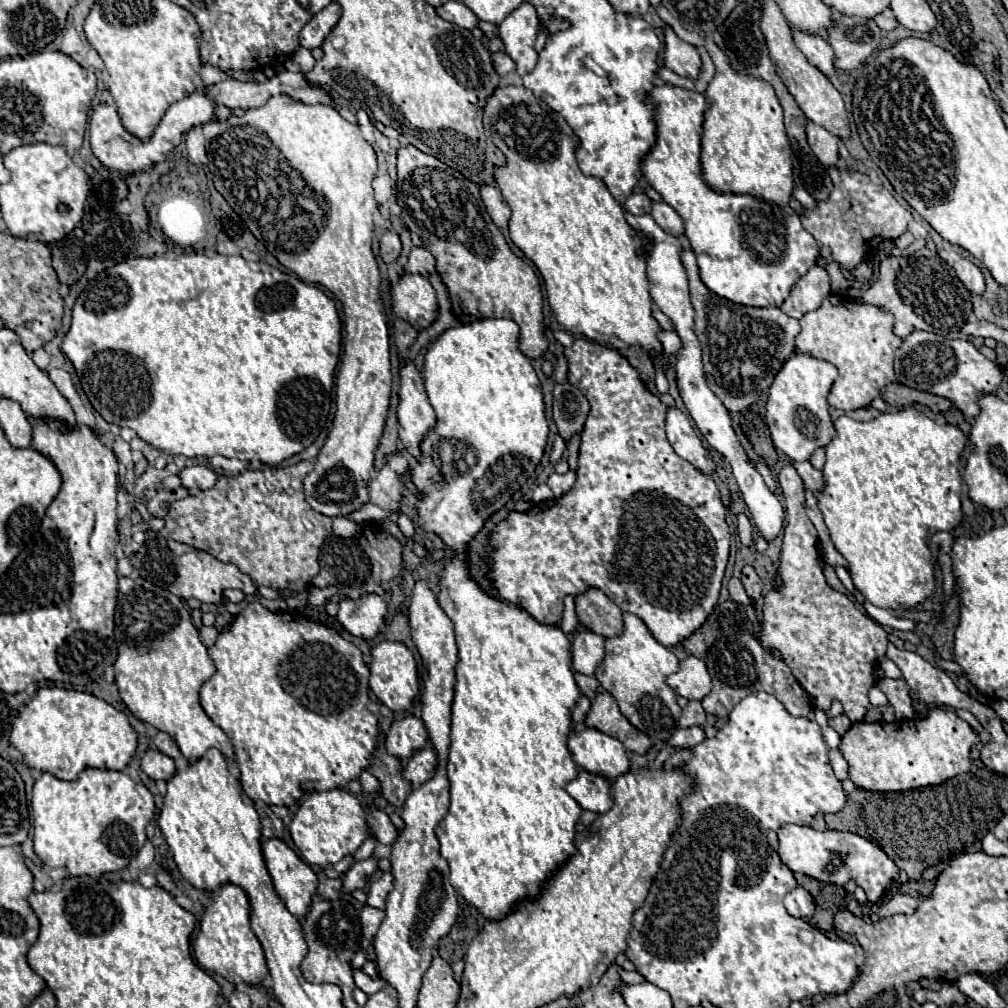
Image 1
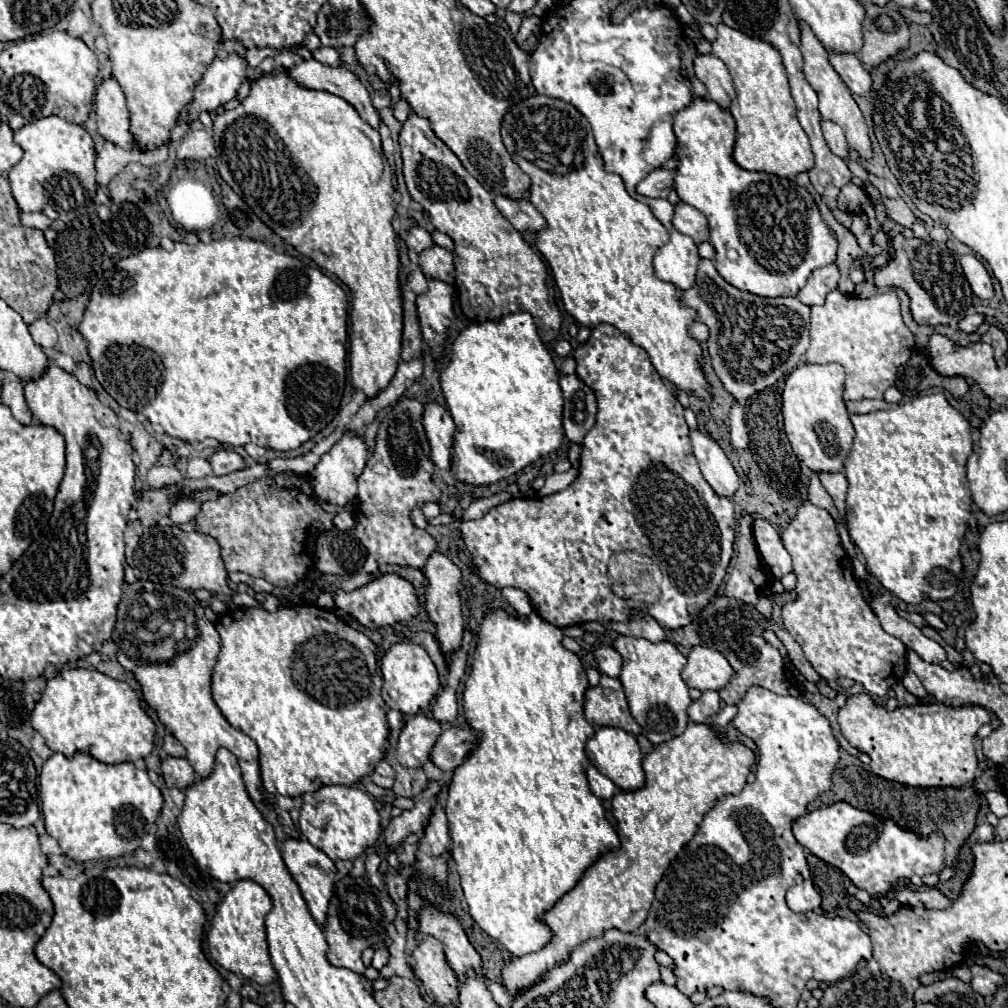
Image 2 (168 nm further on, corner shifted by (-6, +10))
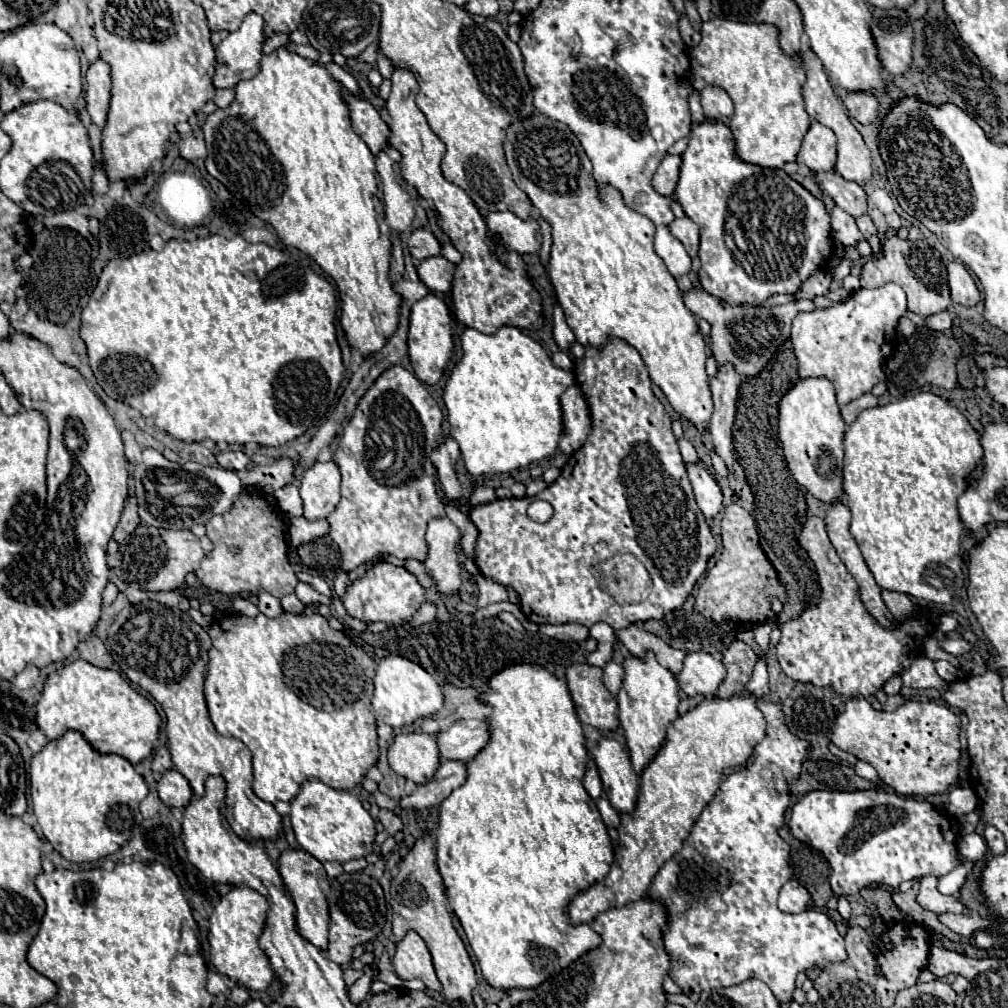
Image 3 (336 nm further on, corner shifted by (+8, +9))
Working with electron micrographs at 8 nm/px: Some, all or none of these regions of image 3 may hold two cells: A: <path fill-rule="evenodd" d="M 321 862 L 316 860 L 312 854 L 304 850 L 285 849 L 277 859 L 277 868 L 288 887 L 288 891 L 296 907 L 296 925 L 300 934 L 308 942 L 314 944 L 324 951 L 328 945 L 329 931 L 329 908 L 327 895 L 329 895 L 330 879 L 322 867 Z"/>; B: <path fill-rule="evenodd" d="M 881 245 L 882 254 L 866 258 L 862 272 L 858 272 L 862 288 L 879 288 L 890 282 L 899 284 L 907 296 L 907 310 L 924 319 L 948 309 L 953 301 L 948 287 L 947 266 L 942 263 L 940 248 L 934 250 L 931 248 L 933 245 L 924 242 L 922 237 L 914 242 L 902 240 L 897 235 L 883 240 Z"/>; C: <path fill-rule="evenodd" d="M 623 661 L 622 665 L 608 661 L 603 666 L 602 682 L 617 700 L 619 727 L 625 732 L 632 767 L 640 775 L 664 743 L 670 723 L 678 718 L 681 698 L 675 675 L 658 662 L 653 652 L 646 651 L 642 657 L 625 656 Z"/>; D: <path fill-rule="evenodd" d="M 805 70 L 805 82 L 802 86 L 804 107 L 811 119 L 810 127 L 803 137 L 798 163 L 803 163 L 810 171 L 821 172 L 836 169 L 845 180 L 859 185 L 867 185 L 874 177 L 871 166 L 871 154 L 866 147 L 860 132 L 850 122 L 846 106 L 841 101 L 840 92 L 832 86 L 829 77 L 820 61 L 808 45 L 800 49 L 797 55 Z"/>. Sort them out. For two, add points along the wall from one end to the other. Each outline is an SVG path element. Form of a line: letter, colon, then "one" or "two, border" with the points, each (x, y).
A: one
B: one
C: two, border (622, 665), (621, 685), (615, 697)
D: two, border (811, 121), (816, 119), (833, 132), (836, 139), (835, 168)

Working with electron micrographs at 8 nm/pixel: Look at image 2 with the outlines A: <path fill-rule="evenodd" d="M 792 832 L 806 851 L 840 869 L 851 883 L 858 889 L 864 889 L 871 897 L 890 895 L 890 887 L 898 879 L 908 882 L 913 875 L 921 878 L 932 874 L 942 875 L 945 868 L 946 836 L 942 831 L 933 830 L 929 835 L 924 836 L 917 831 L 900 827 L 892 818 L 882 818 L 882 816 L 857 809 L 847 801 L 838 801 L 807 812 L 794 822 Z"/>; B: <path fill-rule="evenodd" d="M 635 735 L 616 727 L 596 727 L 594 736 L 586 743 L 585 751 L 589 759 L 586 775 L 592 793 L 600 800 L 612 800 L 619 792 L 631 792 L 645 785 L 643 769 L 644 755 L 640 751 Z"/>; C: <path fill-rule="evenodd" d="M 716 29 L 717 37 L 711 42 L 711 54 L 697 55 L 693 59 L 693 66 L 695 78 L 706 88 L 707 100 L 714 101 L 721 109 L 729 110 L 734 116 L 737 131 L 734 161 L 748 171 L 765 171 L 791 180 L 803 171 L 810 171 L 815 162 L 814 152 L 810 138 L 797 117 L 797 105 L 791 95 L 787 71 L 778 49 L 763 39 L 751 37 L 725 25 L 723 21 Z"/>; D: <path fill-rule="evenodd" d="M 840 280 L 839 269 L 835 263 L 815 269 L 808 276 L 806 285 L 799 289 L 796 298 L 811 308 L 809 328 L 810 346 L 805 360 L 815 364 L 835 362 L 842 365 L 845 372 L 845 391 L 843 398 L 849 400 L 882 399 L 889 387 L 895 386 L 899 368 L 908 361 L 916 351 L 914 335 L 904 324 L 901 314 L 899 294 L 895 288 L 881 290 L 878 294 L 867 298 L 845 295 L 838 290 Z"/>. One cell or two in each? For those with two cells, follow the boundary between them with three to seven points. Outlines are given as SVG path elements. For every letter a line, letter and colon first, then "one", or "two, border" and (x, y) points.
A: one
B: two, border (589, 764), (593, 764), (619, 789)
C: two, border (710, 54), (716, 56), (725, 65), (731, 76), (735, 97), (731, 101), (729, 109)
D: two, border (837, 288), (832, 290), (821, 304), (813, 304), (810, 307)

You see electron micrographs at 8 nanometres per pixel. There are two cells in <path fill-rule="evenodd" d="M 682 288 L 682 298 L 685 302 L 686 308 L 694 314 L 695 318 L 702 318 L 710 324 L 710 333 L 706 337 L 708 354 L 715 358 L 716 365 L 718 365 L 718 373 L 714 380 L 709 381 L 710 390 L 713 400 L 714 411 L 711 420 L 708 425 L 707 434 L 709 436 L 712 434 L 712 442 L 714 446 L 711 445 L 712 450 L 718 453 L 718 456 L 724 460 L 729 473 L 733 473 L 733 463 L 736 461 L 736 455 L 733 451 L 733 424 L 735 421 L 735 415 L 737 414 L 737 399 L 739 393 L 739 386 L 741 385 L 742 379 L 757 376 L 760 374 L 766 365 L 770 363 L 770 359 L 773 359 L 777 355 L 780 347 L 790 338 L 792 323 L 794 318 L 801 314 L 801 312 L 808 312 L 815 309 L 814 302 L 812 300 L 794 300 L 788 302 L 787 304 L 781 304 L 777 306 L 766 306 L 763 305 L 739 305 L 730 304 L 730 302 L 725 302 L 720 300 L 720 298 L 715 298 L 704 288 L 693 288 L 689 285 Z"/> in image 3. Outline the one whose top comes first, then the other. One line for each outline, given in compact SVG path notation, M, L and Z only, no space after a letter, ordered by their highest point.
M689 285L682 288L682 298L685 302L686 308L694 314L695 318L702 318L710 324L710 333L706 337L708 354L715 358L716 365L722 366L723 364L732 364L734 370L737 370L738 374L741 374L742 379L757 376L760 374L766 365L770 363L770 359L773 359L777 355L780 347L790 338L792 323L794 318L801 314L801 312L808 312L815 309L814 302L812 300L794 300L787 304L781 304L777 306L763 305L739 305L730 304L715 298L704 288L693 288Z
M732 364L718 367L714 380L709 381L714 411L707 434L712 434L712 450L724 460L729 473L733 473L736 455L733 451L733 424L737 414L737 399L742 377Z

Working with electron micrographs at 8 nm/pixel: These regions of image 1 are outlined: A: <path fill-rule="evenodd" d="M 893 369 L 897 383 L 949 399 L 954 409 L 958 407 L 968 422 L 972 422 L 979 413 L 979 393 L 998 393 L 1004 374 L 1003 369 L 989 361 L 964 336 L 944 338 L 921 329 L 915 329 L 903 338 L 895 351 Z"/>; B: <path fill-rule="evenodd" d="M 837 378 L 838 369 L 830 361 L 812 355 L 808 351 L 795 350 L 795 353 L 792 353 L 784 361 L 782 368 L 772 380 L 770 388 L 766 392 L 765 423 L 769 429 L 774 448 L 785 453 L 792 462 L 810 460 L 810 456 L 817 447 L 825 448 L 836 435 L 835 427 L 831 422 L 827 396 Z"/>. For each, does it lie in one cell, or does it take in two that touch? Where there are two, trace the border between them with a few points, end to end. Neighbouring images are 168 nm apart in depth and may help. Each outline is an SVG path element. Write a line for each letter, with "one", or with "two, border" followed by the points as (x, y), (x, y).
A: one
B: one

